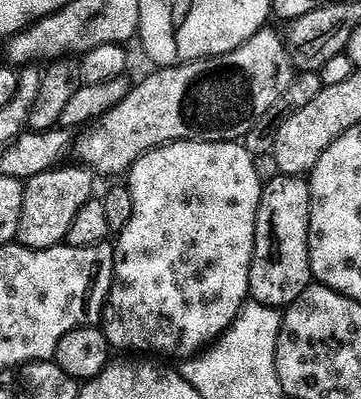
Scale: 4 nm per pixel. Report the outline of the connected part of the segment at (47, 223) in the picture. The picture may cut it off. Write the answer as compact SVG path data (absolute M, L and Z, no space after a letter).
M55 167L47 173L41 173L25 182L24 207L20 211L17 244L27 249L51 249L63 244L66 240L68 227L76 217L76 211L84 207L95 196L95 174L84 167L78 169L62 169Z

